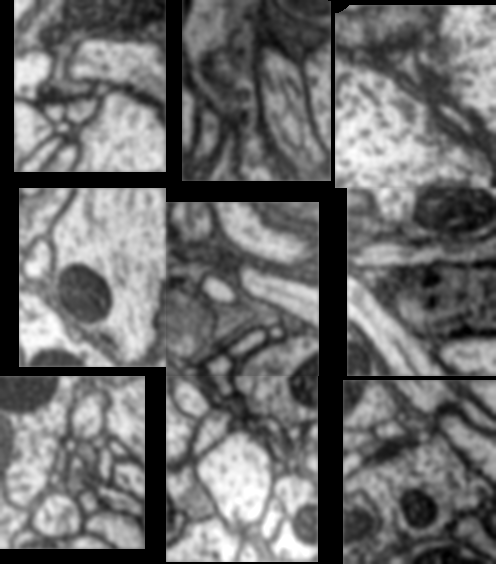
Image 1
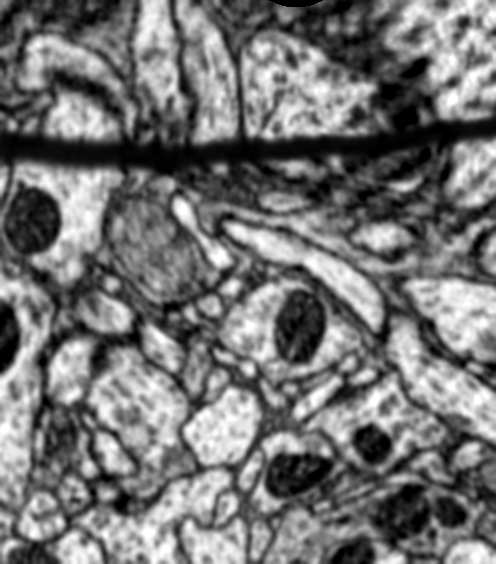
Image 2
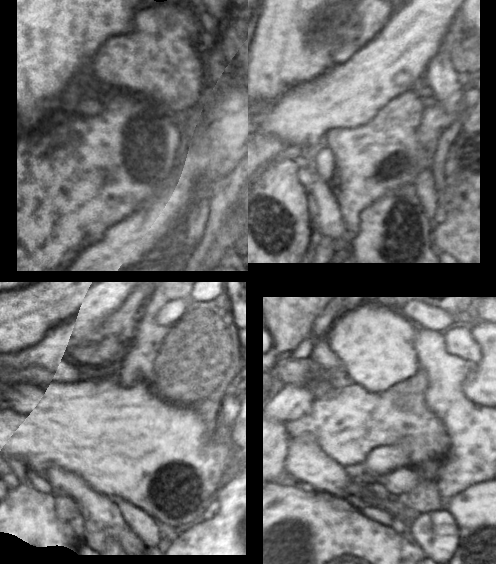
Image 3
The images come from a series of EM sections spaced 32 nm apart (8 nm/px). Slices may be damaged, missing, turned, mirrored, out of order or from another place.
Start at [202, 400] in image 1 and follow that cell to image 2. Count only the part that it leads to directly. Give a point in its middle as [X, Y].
[161, 348]

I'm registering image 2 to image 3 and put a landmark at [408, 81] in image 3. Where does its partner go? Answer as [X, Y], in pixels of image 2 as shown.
[456, 425]

